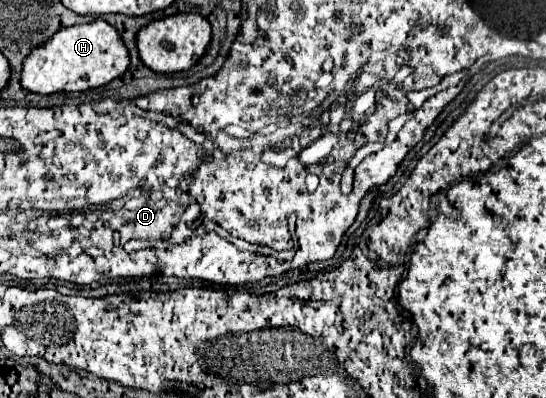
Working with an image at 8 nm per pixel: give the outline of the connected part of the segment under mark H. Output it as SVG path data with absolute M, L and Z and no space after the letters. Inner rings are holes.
M94 20L90 24L76 24L58 30L48 42L32 48L30 54L24 58L20 84L24 90L34 94L82 92L108 84L110 80L122 76L128 64L128 50L118 32L108 22Z

